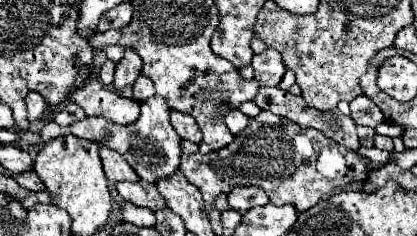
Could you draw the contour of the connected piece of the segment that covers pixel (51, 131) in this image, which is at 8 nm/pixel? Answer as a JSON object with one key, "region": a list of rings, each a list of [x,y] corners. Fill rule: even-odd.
{"region":[[[49,121],[49,123],[45,123],[45,127],[41,129],[41,139],[43,139],[43,141],[49,141],[49,139],[53,139],[53,137],[61,137],[61,135],[67,135],[67,133],[69,133],[69,127],[61,127],[61,125]]]}

